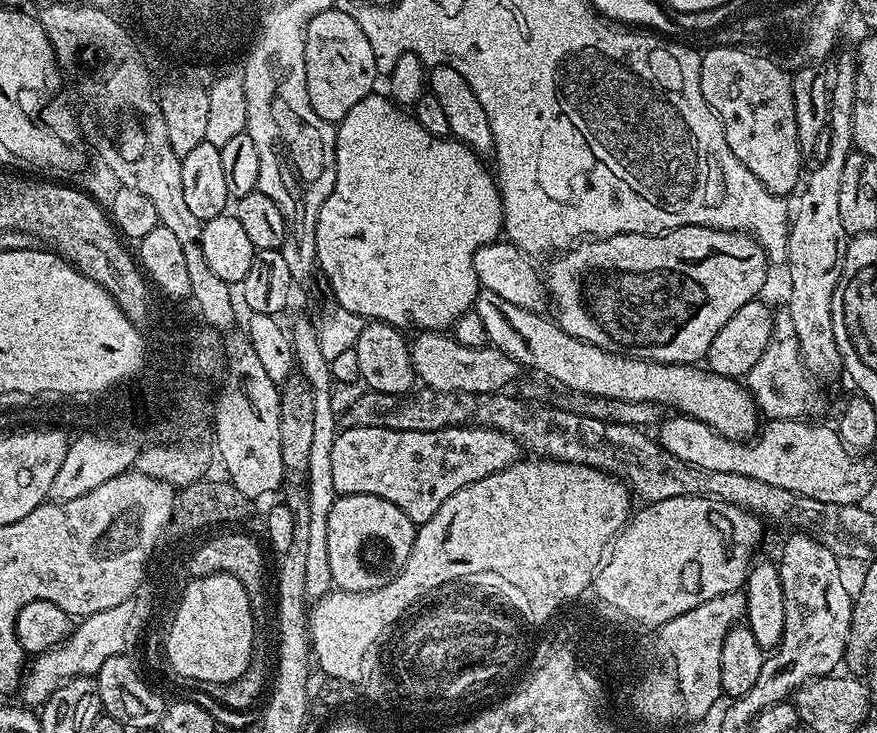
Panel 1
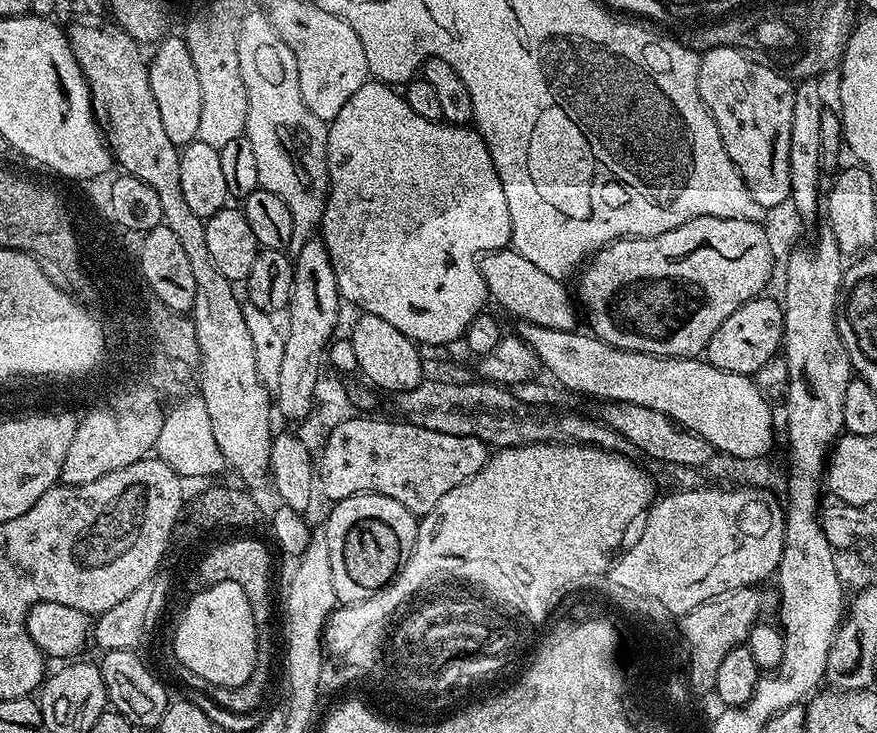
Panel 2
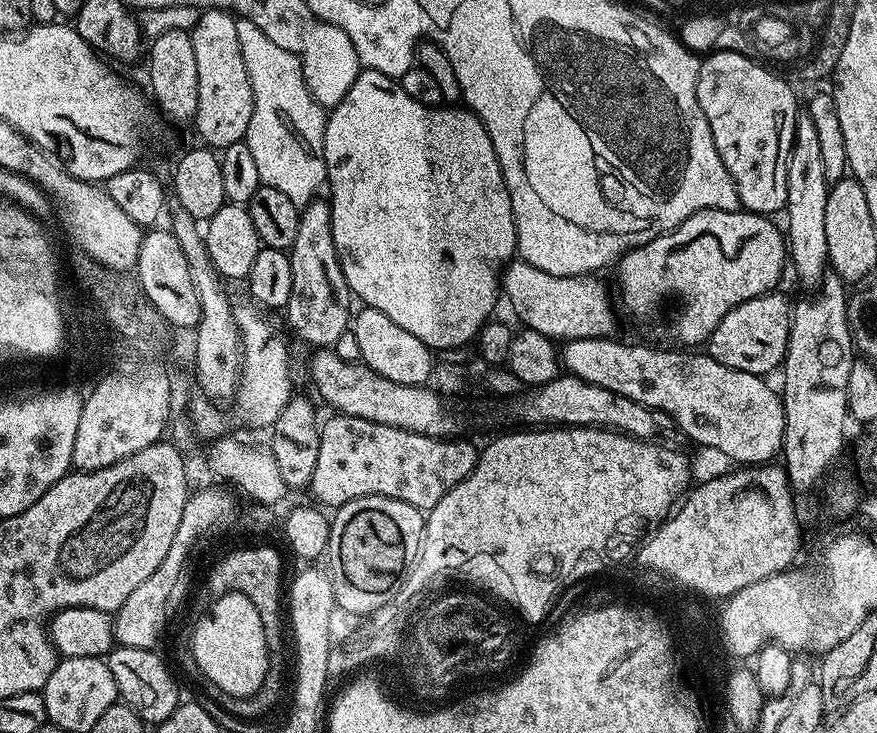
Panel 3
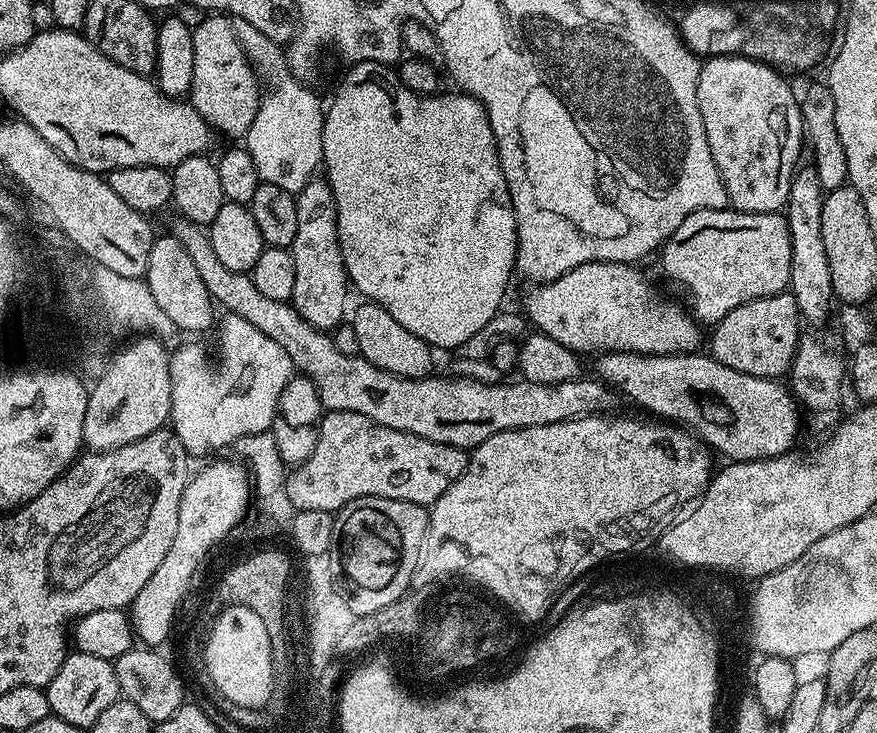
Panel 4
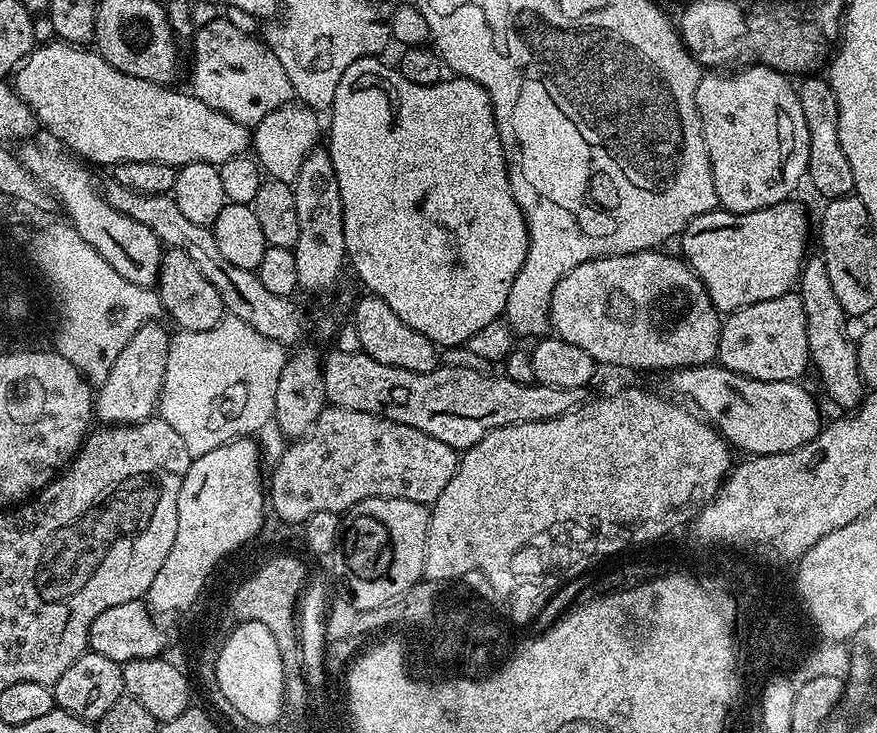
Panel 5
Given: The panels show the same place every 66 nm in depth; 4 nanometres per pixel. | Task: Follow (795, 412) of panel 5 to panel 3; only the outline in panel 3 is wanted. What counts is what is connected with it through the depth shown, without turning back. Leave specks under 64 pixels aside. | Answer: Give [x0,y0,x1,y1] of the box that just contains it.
[562,336,784,466]

